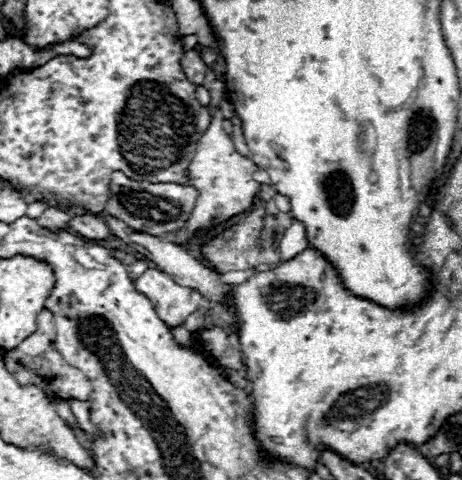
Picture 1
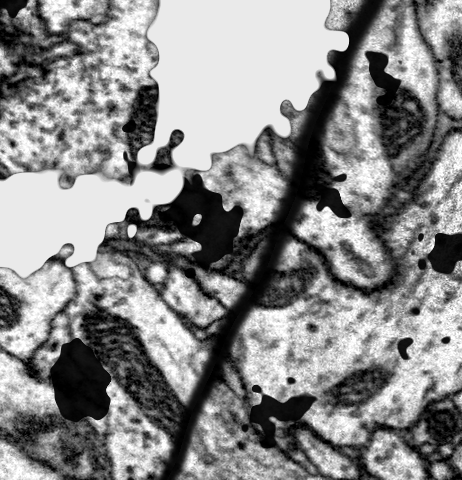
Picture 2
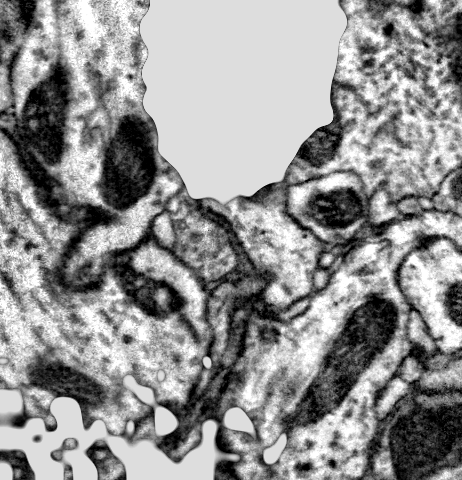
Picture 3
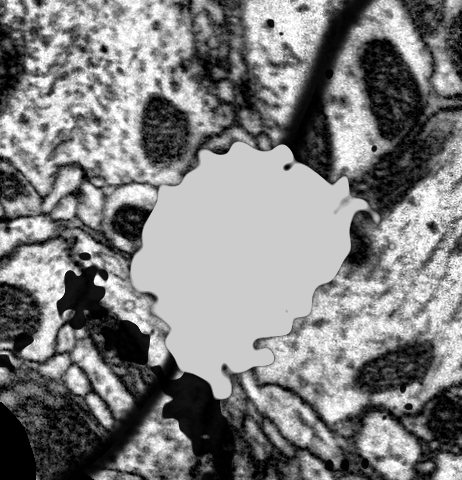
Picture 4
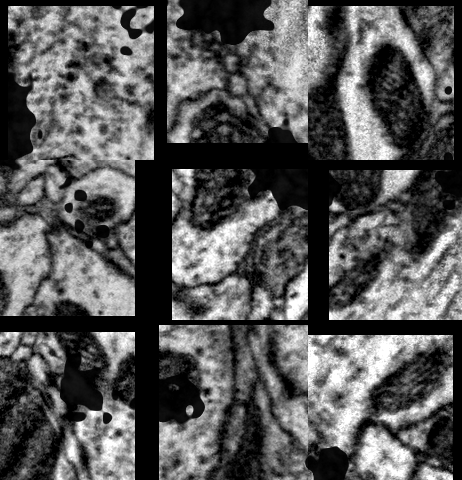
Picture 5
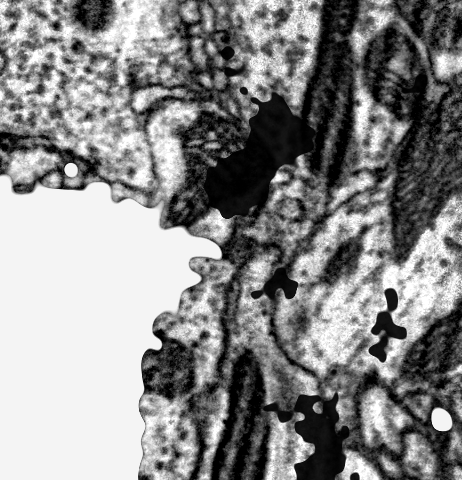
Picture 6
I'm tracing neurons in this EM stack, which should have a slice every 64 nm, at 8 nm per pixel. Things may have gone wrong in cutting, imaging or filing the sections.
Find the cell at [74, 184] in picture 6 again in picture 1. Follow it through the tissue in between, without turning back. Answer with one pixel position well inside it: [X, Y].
[90, 226]

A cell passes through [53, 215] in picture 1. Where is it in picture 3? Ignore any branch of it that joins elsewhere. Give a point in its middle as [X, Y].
[408, 205]

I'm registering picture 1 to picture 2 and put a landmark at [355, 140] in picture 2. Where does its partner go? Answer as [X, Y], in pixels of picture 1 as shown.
[379, 151]

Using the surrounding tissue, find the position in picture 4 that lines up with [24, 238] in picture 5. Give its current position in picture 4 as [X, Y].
[59, 253]

